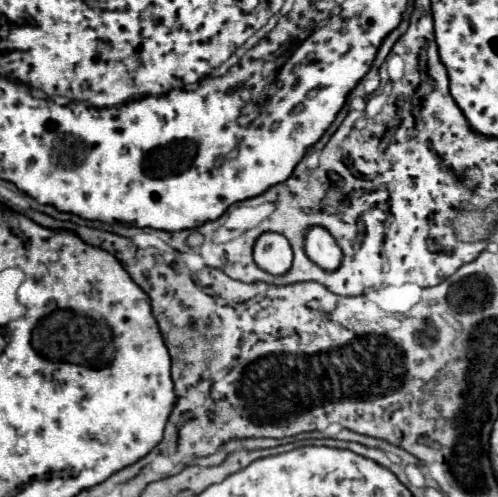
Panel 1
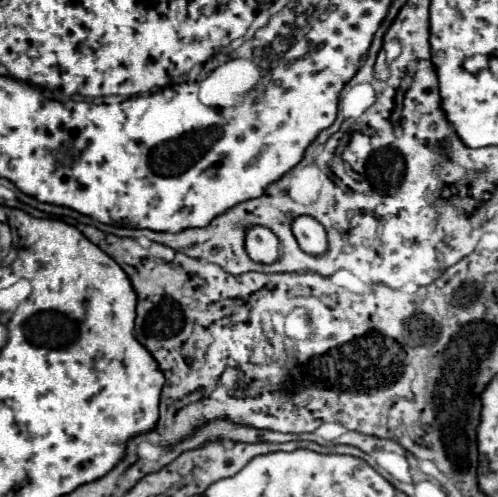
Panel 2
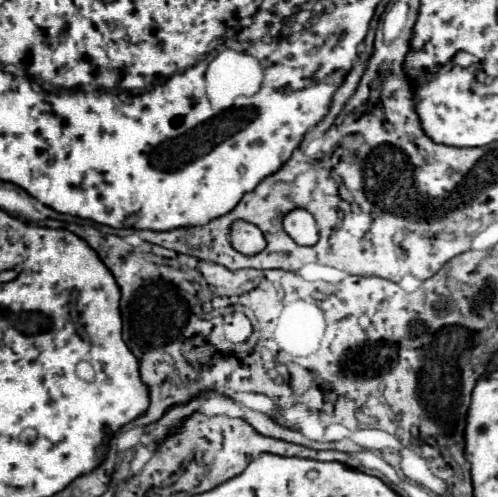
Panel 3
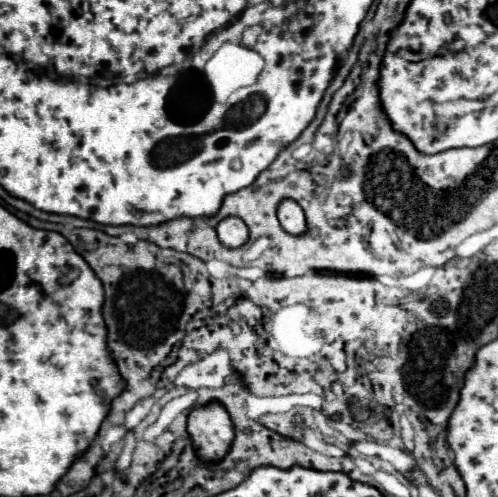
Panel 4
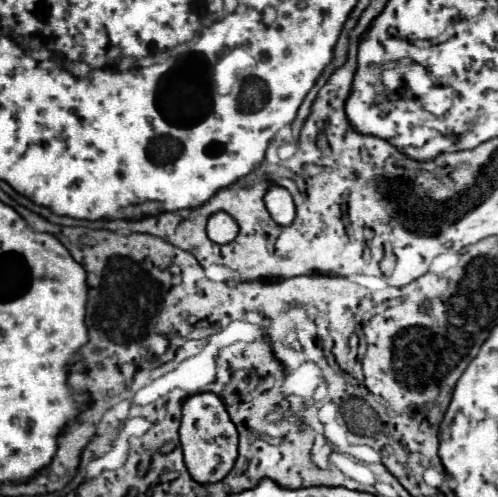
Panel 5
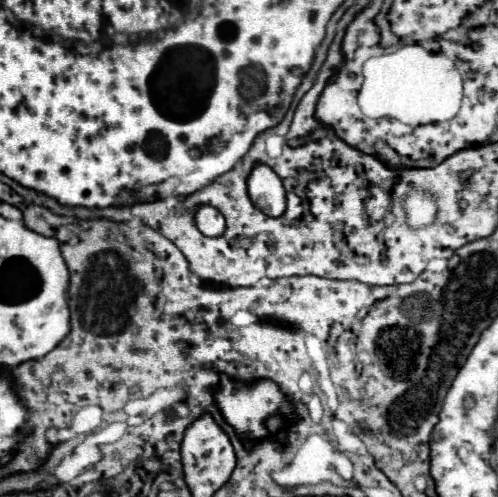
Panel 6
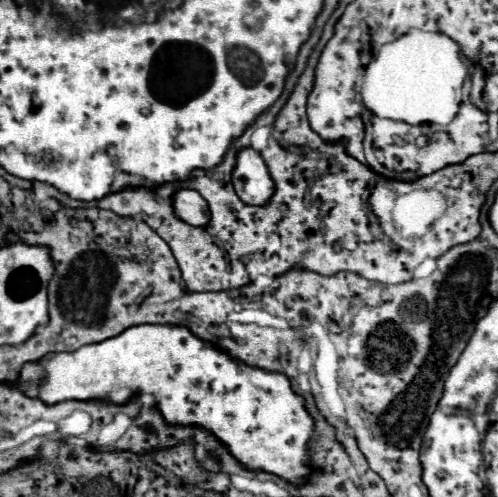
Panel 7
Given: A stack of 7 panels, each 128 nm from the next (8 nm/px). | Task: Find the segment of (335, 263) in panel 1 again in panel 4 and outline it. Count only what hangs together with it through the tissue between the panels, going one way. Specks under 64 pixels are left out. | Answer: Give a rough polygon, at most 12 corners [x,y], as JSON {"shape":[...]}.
{"shape":[[282,200],[278,220],[292,236],[302,236],[304,210],[294,200]]}

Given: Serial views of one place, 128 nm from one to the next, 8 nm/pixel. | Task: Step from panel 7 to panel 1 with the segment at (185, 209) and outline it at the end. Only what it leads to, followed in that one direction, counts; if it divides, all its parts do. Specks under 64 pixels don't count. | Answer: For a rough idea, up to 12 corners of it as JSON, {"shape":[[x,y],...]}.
{"shape":[[266,232],[256,240],[254,260],[262,270],[284,276],[292,268],[292,246]]}

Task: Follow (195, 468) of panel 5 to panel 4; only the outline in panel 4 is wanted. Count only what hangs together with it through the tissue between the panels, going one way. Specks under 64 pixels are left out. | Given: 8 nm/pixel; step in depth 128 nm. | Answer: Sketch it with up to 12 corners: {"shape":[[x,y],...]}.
{"shape":[[226,408],[190,412],[188,432],[200,458],[216,462],[234,440]]}

